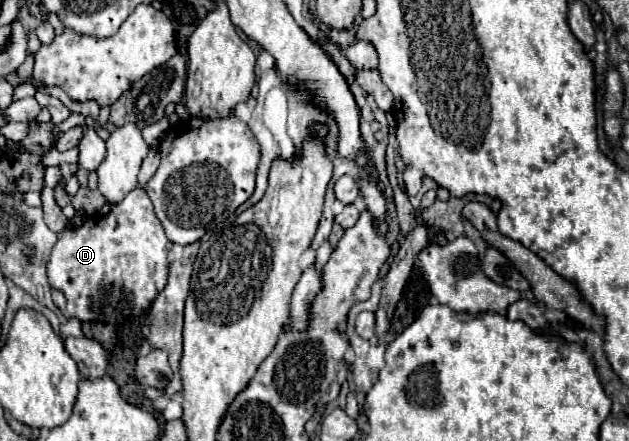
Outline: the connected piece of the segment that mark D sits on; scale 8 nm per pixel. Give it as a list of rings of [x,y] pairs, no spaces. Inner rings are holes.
[[[137,187],[127,195],[121,203],[107,203],[107,207],[99,213],[99,217],[87,219],[77,229],[65,229],[51,251],[51,261],[47,265],[49,283],[55,291],[63,295],[53,295],[55,305],[69,319],[75,317],[81,323],[109,323],[123,325],[131,317],[141,317],[155,297],[163,291],[169,277],[169,261],[167,253],[171,249],[171,241],[167,239],[147,193]]]

